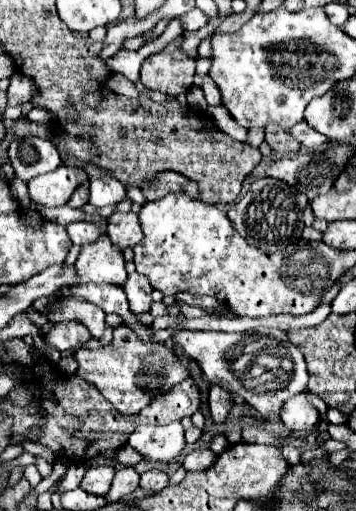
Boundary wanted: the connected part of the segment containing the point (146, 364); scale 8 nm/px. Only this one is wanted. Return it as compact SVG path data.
M119 326L113 332L111 344L99 348L99 350L87 350L79 348L79 354L75 354L79 362L79 376L91 384L103 394L105 400L109 400L119 414L133 416L137 414L143 406L149 404L151 396L159 396L169 386L183 382L189 372L187 368L175 358L173 350L167 350L165 344L155 344L155 346L145 346L133 330L127 326Z

